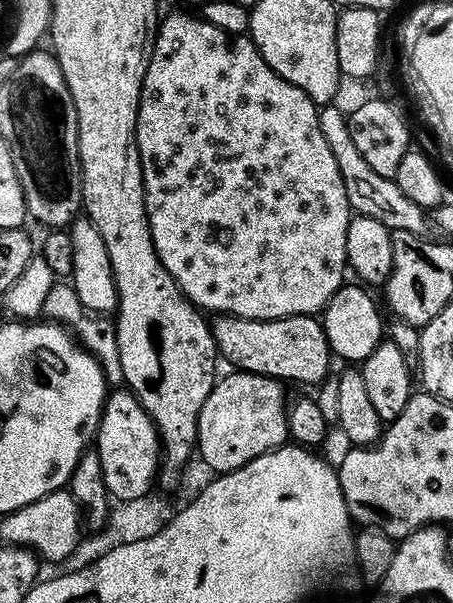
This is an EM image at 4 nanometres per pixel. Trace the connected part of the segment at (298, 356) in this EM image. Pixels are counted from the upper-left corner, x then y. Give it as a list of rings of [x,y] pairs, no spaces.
[[[222,314],[213,317],[210,325],[219,357],[223,361],[225,358],[232,365],[229,367],[240,372],[261,374],[285,383],[305,382],[312,386],[327,376],[328,365],[334,362],[324,323],[319,317],[310,314],[278,320],[250,320]]]

